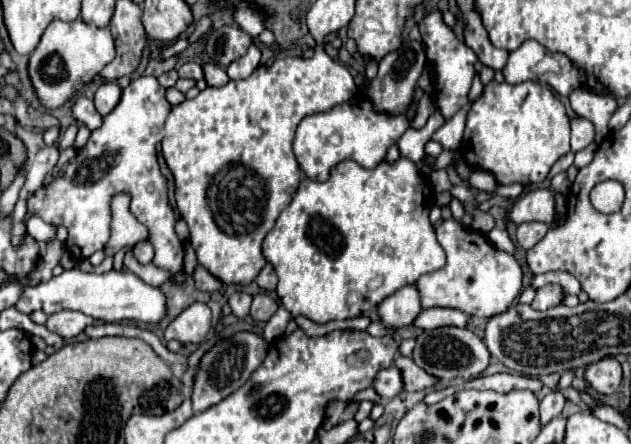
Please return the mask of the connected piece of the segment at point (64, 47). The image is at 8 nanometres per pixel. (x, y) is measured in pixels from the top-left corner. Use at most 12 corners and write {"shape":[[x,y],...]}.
{"shape":[[54,19],[28,57],[58,109],[114,59],[108,27]]}

